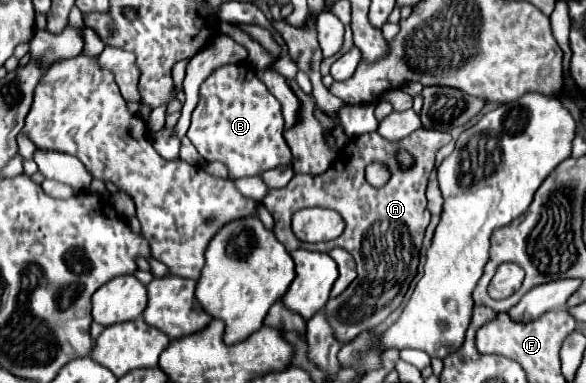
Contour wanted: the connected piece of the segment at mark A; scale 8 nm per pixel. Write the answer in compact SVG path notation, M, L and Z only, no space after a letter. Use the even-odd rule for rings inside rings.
M418 128L410 136L396 142L382 138L376 132L362 134L346 142L326 174L296 174L288 186L280 190L270 190L270 194L262 200L276 220L274 234L288 252L296 248L310 248L328 253L333 247L340 246L354 256L358 264L356 280L338 298L330 298L324 308L340 342L352 342L358 334L376 328L402 304L408 284L416 276L422 238L430 222L430 212L426 208L428 176L434 168L436 152L450 140L450 134L424 128ZM400 148L414 150L416 158L416 164L406 174L402 174L402 170L394 166L396 160L392 160L392 154ZM370 162L390 164L390 180L382 188L370 186L364 178L364 170ZM310 206L334 208L336 212L340 212L346 220L344 234L340 234L336 240L320 244L300 242L290 228L290 218L296 210Z

